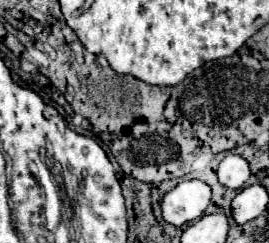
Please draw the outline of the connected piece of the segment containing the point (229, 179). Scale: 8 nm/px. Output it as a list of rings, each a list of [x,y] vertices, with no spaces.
[[[227,154],[221,160],[219,170],[217,170],[219,184],[225,188],[231,188],[231,190],[241,190],[247,184],[249,176],[251,176],[251,172],[249,172],[247,160],[237,154]]]

